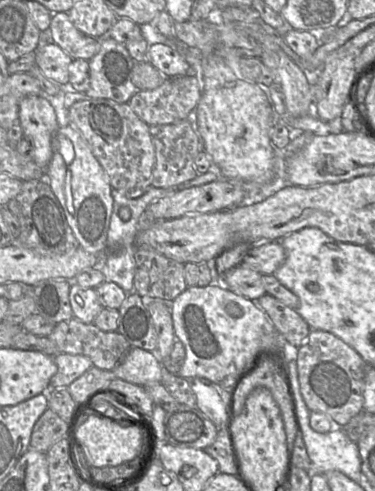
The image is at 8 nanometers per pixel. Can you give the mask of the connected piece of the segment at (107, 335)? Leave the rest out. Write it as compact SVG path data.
M74 317L56 324L47 337L56 345L58 353L84 355L92 361L93 366L103 370L113 371L131 348L118 331L105 332L93 323L83 323Z

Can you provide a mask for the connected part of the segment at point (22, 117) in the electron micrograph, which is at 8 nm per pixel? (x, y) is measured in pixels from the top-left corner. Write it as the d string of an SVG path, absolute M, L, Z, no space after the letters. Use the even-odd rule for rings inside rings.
M29 95L19 103L19 122L34 149L35 163L45 170L53 155L51 140L58 130L58 115L44 96Z

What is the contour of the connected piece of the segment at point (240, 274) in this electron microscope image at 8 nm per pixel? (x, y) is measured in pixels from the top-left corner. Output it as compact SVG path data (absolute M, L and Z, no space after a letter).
M239 265L222 275L223 285L237 295L250 300L257 300L266 290L262 282L262 274L246 265Z

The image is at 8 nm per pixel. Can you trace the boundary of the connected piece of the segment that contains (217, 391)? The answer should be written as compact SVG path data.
M186 378L196 396L196 406L218 428L226 426L228 418L228 389L207 379Z

